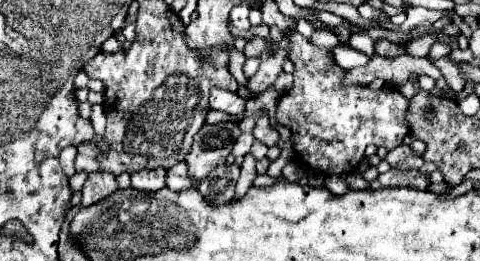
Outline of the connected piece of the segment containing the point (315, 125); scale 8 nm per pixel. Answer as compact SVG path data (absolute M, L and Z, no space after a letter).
M302 34L290 36L292 50L290 60L294 62L294 86L278 100L276 120L290 128L294 136L294 152L312 170L324 174L350 174L364 158L368 144L384 146L392 150L402 144L408 134L404 122L404 110L408 100L390 86L370 90L362 86L340 86L342 68L338 68L328 50L316 48Z

